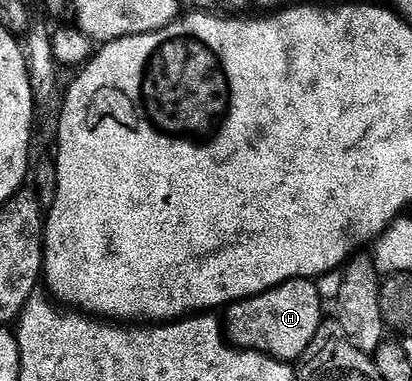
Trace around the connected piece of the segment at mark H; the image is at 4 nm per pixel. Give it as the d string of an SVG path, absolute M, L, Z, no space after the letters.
M295 278L226 307L228 339L240 350L255 350L279 362L298 363L298 358L314 344L323 326L323 298L315 286L318 285L310 278Z

